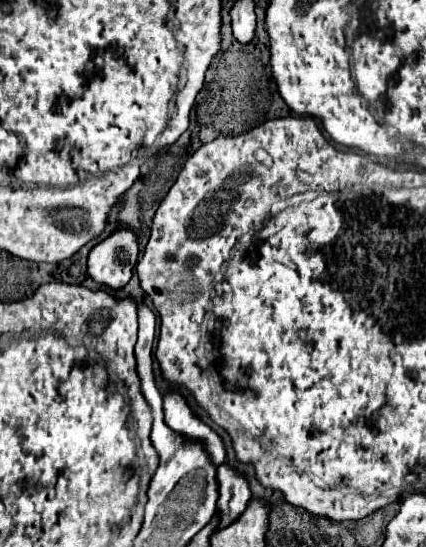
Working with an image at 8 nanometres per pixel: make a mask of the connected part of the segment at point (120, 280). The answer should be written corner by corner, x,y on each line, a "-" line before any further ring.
120,229
92,247
88,255
88,275
100,285
120,291
130,281
136,261
136,235
130,229

